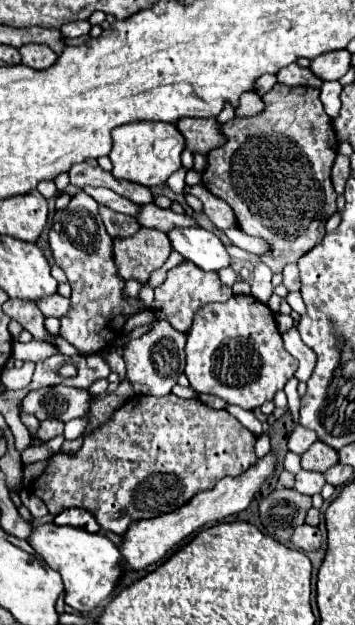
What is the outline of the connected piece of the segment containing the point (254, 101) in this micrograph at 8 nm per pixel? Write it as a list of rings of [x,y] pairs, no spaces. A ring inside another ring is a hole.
[[[248,91],[240,97],[240,117],[242,115],[254,115],[260,111],[260,107],[262,107],[260,97],[254,91]]]

